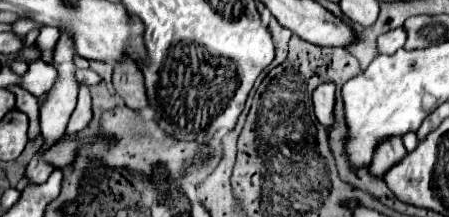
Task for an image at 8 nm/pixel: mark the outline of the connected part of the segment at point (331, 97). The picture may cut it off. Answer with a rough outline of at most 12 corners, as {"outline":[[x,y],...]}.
{"outline":[[335,83],[313,91],[313,111],[323,127],[333,123]]}

